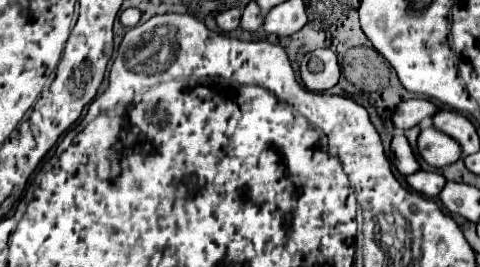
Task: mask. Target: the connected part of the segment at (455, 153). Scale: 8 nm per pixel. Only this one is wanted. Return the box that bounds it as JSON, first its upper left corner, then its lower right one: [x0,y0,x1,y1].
[418,127,462,167]

